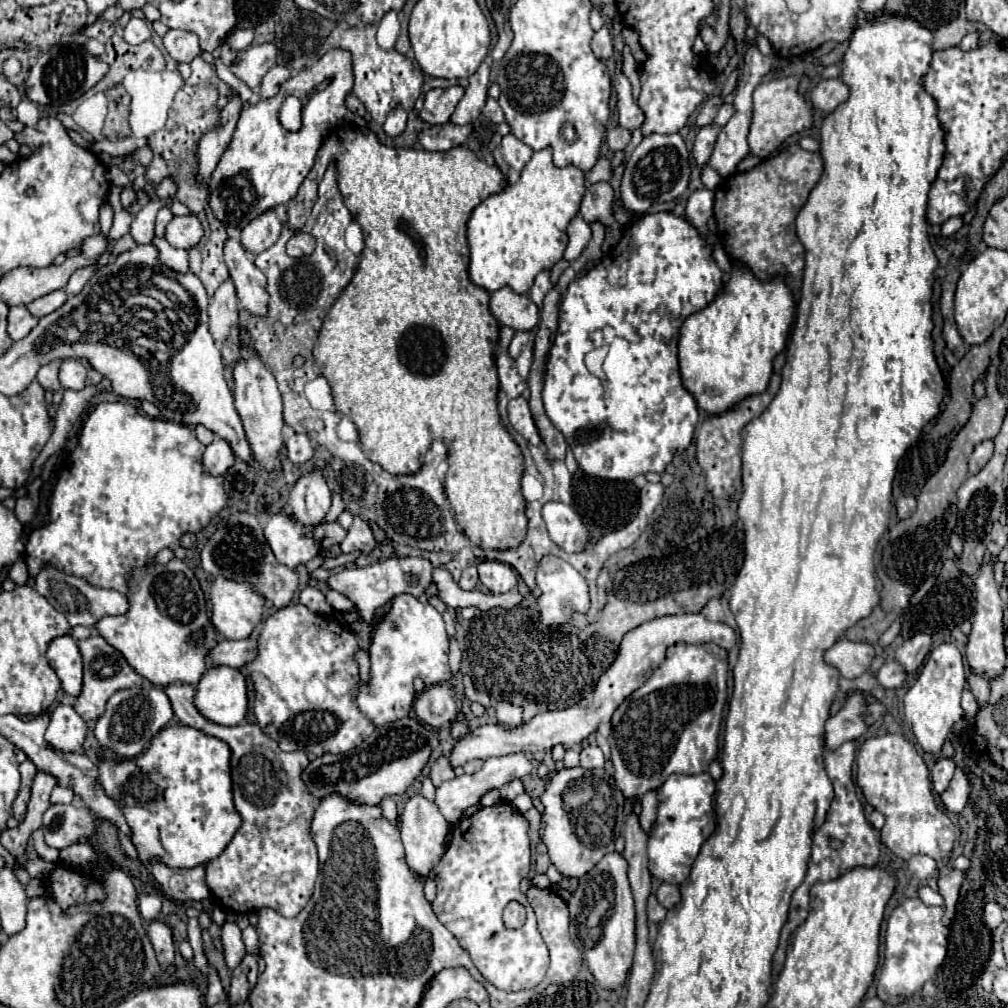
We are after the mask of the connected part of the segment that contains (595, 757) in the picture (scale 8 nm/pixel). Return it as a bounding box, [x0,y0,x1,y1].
[581,744,605,770]

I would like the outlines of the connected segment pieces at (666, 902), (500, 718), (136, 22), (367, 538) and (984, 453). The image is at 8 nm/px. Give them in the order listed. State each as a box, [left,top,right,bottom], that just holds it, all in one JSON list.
[[655,884,681,910],[495,700,523,728],[123,18,151,44],[341,516,377,554],[969,440,995,474]]

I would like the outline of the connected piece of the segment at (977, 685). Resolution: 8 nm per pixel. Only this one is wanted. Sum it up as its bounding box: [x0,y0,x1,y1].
[967,672,989,708]

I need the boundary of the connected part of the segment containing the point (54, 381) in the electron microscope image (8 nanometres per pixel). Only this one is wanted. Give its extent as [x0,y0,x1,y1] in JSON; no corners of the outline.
[37,360,61,392]

